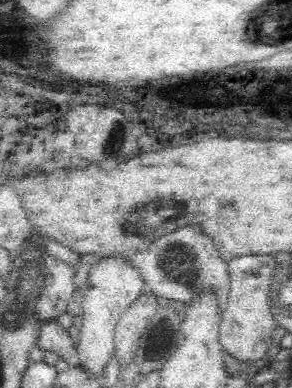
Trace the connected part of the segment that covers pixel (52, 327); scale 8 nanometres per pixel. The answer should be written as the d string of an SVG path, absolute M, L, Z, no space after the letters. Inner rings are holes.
M48 321L46 324L43 323L39 335L37 347L39 347L41 351L53 351L53 353L57 353L59 358L67 362L69 366L80 364L77 347L74 348L77 341L73 341L69 331L67 332L63 329L57 321Z

